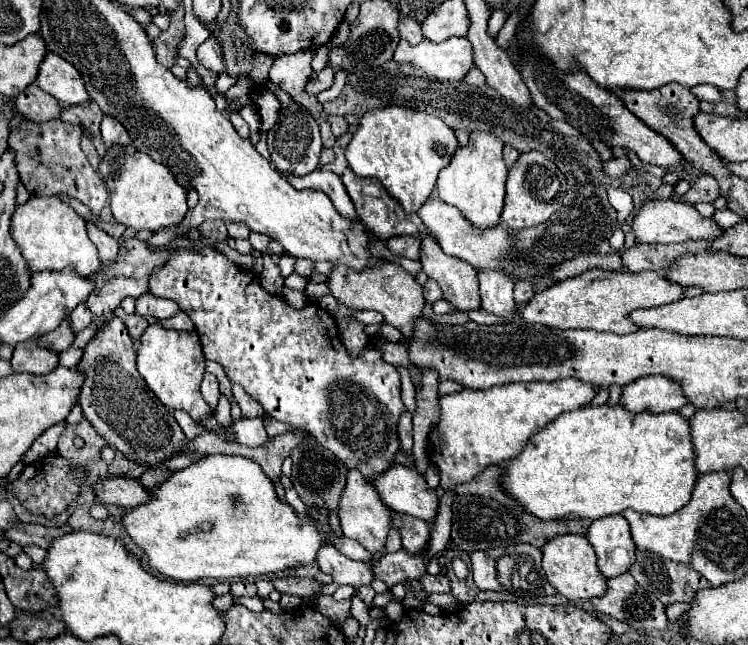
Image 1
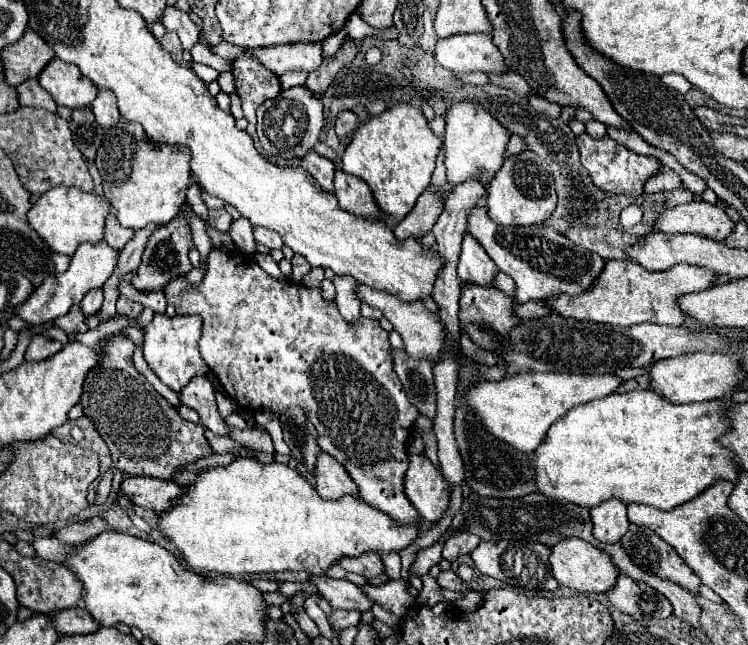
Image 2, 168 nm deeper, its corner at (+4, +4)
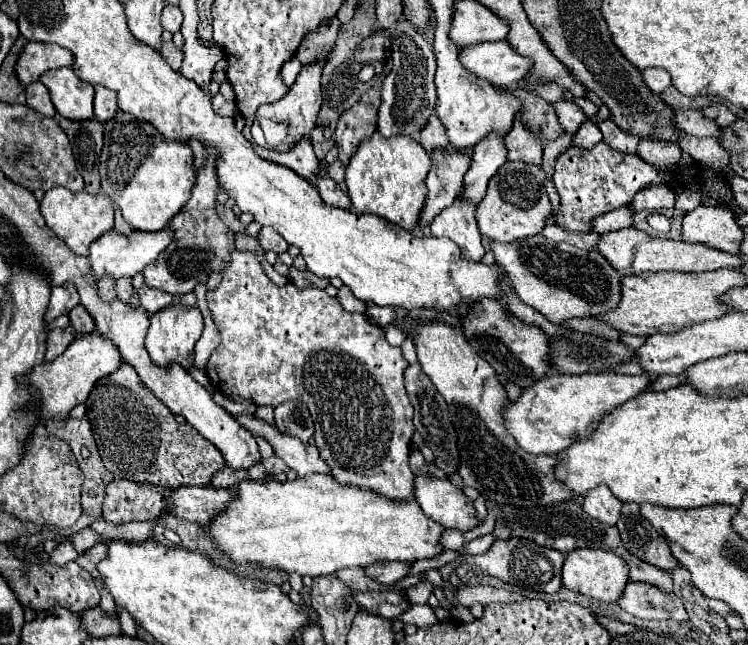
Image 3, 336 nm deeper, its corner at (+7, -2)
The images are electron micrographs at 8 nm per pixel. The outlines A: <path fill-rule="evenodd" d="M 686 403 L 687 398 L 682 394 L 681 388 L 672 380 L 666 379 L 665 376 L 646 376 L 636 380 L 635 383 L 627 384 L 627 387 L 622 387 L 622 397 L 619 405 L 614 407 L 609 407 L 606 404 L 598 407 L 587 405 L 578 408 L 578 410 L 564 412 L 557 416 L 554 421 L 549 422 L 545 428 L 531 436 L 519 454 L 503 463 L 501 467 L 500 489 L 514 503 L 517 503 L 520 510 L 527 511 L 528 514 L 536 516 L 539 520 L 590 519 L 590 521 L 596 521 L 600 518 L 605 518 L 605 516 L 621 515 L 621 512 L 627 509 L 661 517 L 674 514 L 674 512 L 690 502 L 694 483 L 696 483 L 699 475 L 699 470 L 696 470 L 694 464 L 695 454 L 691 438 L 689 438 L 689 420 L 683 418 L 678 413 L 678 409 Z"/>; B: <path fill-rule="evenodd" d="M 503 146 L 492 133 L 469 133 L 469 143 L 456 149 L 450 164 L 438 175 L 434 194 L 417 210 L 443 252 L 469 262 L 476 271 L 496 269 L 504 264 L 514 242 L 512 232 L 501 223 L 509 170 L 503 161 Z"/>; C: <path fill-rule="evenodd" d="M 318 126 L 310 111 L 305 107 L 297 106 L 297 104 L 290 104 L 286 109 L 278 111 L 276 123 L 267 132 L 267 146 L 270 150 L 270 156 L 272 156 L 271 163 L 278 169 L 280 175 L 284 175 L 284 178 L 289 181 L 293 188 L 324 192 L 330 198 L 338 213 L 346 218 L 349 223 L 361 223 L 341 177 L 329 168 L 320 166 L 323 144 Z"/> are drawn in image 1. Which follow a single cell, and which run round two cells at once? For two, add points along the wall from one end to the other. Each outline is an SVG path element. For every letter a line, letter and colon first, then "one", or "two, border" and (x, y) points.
A: two, border (619, 405), (631, 413), (647, 411), (657, 414), (677, 411)
B: two, border (433, 194), (446, 203), (453, 205), (469, 223), (478, 229), (484, 230), (500, 223)
C: two, border (319, 166), (303, 175), (283, 174)

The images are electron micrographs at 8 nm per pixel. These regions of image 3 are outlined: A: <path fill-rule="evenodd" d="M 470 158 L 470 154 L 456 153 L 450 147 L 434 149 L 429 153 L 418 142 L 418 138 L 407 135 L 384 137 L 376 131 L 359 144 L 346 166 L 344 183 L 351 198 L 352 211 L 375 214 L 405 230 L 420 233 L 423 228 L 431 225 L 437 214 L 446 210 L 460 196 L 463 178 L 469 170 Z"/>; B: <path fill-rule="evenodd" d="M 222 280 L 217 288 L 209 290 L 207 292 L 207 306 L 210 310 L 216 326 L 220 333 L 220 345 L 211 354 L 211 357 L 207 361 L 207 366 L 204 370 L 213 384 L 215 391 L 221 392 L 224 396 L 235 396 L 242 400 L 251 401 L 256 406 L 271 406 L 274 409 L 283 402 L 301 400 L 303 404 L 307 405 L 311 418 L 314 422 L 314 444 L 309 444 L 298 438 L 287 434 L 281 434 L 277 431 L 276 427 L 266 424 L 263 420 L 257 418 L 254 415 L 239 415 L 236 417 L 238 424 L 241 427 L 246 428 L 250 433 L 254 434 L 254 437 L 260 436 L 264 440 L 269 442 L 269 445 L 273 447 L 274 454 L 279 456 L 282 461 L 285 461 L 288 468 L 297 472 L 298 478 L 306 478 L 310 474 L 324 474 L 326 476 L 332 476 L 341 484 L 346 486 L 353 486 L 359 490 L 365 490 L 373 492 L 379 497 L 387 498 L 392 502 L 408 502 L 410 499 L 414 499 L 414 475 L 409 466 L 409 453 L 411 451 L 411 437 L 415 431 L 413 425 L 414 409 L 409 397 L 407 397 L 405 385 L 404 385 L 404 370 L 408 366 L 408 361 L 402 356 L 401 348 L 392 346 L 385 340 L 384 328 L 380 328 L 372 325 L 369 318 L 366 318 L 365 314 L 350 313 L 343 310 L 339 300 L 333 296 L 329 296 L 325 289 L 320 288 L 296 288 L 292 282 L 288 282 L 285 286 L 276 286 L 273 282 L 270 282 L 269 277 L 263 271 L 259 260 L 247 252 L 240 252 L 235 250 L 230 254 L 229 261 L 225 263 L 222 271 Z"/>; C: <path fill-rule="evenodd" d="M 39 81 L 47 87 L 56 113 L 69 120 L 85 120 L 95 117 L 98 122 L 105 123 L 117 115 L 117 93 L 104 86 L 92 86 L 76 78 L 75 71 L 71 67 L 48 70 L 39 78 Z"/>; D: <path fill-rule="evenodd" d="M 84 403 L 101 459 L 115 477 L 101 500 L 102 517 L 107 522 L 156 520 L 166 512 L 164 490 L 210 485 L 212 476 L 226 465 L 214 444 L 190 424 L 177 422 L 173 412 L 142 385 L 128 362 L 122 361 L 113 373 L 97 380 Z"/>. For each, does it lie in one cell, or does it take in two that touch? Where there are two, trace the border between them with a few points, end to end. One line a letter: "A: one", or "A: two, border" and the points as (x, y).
A: two, border (430, 153), (431, 165), (424, 177), (425, 197), (418, 213), (415, 226), (417, 231)
B: two, border (315, 443), (314, 445), (318, 450), (319, 456), (326, 463), (332, 474)
C: two, border (94, 86), (93, 101), (94, 116)
D: two, border (115, 478), (152, 483), (163, 490)

